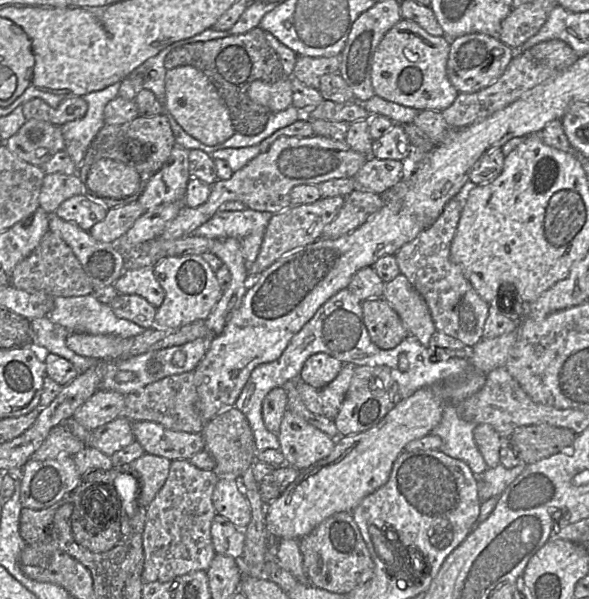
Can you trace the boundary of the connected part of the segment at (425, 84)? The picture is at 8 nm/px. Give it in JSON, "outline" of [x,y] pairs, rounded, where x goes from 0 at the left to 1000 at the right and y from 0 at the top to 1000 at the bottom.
{"outline":[[[681,32],[650,58],[637,82],[630,110],[637,159],[710,185],[761,180],[779,157],[759,125],[762,82],[764,65],[756,58],[735,60],[706,37]]]}

